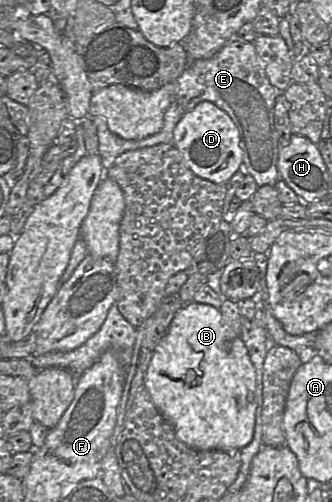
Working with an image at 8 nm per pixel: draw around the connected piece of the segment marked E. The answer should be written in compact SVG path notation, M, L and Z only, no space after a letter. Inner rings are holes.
M230 40L211 58L190 62L176 79L176 101L184 113L201 101L210 101L228 113L239 130L240 147L243 152L242 168L255 179L258 186L275 186L280 179L277 169L278 135L274 123L274 106L280 93L282 92L270 83L264 62L258 56L253 42L247 41Z

